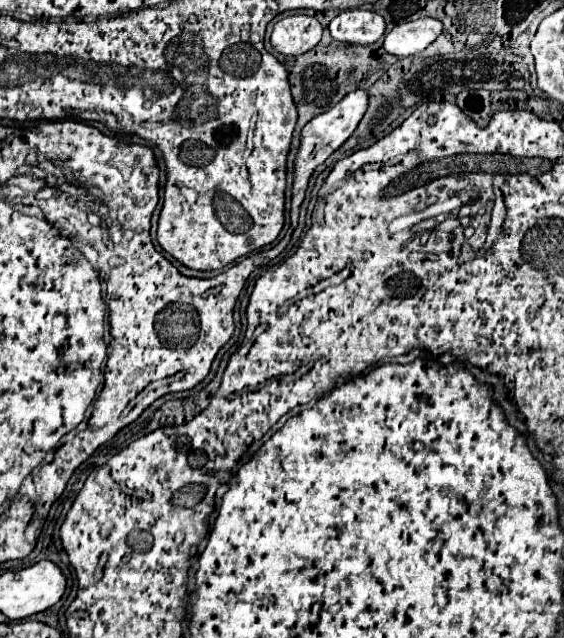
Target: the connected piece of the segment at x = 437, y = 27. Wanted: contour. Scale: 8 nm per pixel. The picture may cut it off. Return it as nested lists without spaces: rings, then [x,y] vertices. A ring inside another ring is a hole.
[[[419,18],[413,22],[397,24],[385,36],[385,50],[399,58],[423,52],[443,32],[443,22],[435,18],[429,18],[429,20],[431,22],[425,22],[425,18]]]

